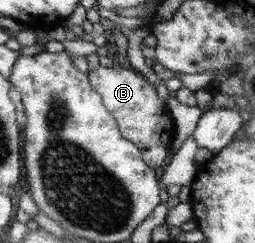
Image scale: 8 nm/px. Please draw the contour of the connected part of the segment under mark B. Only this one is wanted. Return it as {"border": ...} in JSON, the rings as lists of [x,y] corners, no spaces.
{"border":[[[117,60],[111,68],[99,66],[87,72],[89,85],[100,95],[102,104],[112,114],[119,134],[140,151],[144,164],[151,169],[161,169],[170,151],[174,128],[170,113],[160,101],[155,88],[138,72]]]}

